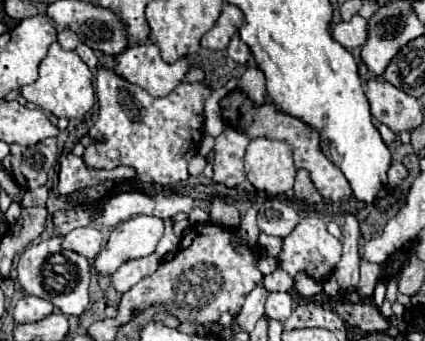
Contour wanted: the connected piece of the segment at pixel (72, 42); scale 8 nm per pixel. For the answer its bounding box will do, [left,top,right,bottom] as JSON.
[58,28,78,50]

